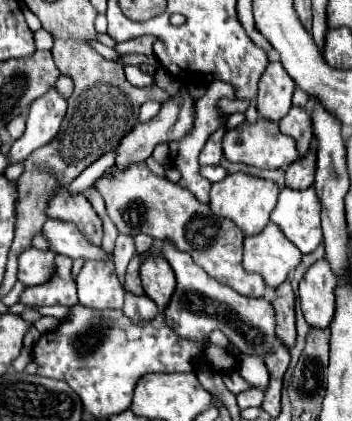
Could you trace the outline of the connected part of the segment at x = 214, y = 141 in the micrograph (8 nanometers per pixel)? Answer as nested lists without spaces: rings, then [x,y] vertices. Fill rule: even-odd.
[[[217,129],[205,143],[205,147],[201,149],[199,155],[199,165],[217,165],[223,157],[223,147],[221,147],[221,139],[225,135],[225,129]]]

